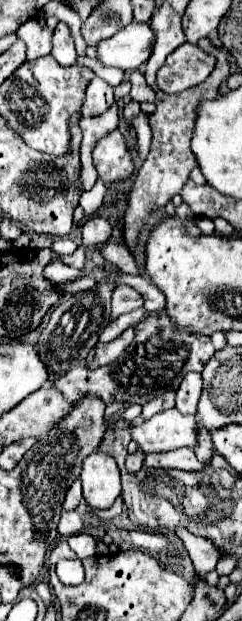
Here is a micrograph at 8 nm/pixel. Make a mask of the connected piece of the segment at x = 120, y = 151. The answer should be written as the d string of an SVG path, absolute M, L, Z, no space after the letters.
M118 130L108 132L94 148L94 166L98 170L98 176L106 182L106 186L126 180L132 170L132 158L124 144L124 138Z

